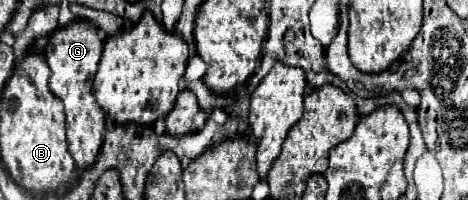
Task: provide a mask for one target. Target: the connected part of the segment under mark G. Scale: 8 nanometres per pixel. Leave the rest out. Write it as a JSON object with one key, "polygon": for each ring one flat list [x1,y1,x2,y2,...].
{"polygon":[[71,21,67,27,57,29,49,37,45,49,45,59,51,71,49,89,65,105,67,145,79,169,85,169,85,165,93,165,97,153,101,151,105,135,105,113,101,111,101,107,97,107,97,101,93,97,93,79,97,73,101,51,103,41,99,39,97,29,89,21]]}

